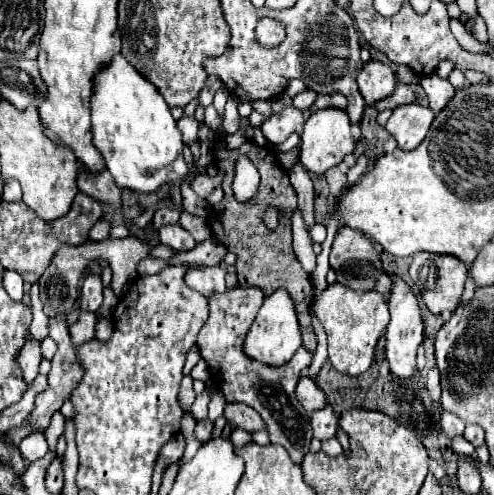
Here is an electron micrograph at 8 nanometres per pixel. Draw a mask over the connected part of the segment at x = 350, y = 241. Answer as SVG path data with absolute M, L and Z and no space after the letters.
M341 226L331 246L331 268L337 272L337 282L357 292L367 292L375 286L381 260L363 232Z

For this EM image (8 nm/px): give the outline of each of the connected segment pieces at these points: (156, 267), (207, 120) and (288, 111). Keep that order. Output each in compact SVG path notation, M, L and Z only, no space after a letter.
M147 257L138 264L137 274L139 276L143 274L153 275L157 272L160 272L163 268L167 266L167 260Z
M213 105L205 107L203 123L213 131L216 131L219 127L222 126L223 120L218 115Z
M285 106L279 114L273 114L269 120L265 120L261 124L261 130L271 144L281 144L297 130L297 126L303 124L305 124L303 112L297 110L295 106Z

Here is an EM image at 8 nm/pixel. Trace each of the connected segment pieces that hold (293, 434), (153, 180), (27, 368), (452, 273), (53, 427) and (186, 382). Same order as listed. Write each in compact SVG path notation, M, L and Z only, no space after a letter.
M235 286L225 292L213 294L209 298L209 318L199 332L197 344L201 348L203 360L211 370L213 382L223 390L227 402L245 402L251 408L255 408L267 422L271 442L283 446L289 452L291 460L301 464L303 456L309 452L309 442L313 438L313 432L311 432L311 420L309 416L305 416L305 410L301 408L295 396L295 388L301 374L311 366L315 352L311 354L307 348L301 346L291 360L291 376L283 376L285 370L283 366L273 368L267 364L259 364L257 360L249 358L243 352L245 336L257 316L257 310L263 304L263 298L265 294L257 286L249 288Z
M115 54L93 78L91 92L93 144L103 154L105 166L119 188L155 192L161 184L181 180L189 168L183 160L183 140L171 108L161 92L137 72L121 54Z
M27 332L27 340L23 344L23 348L17 354L17 362L23 370L25 382L31 384L35 380L35 376L39 374L39 362L41 362L41 350L39 350L39 342L31 338L31 334Z
M417 252L413 256L411 268L409 268L413 284L419 288L419 294L423 296L427 308L433 314L441 314L443 310L455 310L459 306L465 282L467 282L467 266L451 256L451 254L431 254L431 252Z
M57 410L51 418L51 424L49 428L45 430L45 436L47 436L47 442L49 442L49 450L53 450L57 446L57 438L63 434L65 430L65 416L61 414L61 410Z
M191 375L184 376L179 389L178 398L181 408L183 408L185 413L190 413L190 407L192 406L195 397L196 394L193 390L193 378Z

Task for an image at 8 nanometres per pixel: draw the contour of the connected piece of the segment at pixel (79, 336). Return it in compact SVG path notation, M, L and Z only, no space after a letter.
M81 312L79 320L69 326L71 342L75 346L81 346L83 342L93 340L95 338L95 324L97 324L97 316L93 312Z

